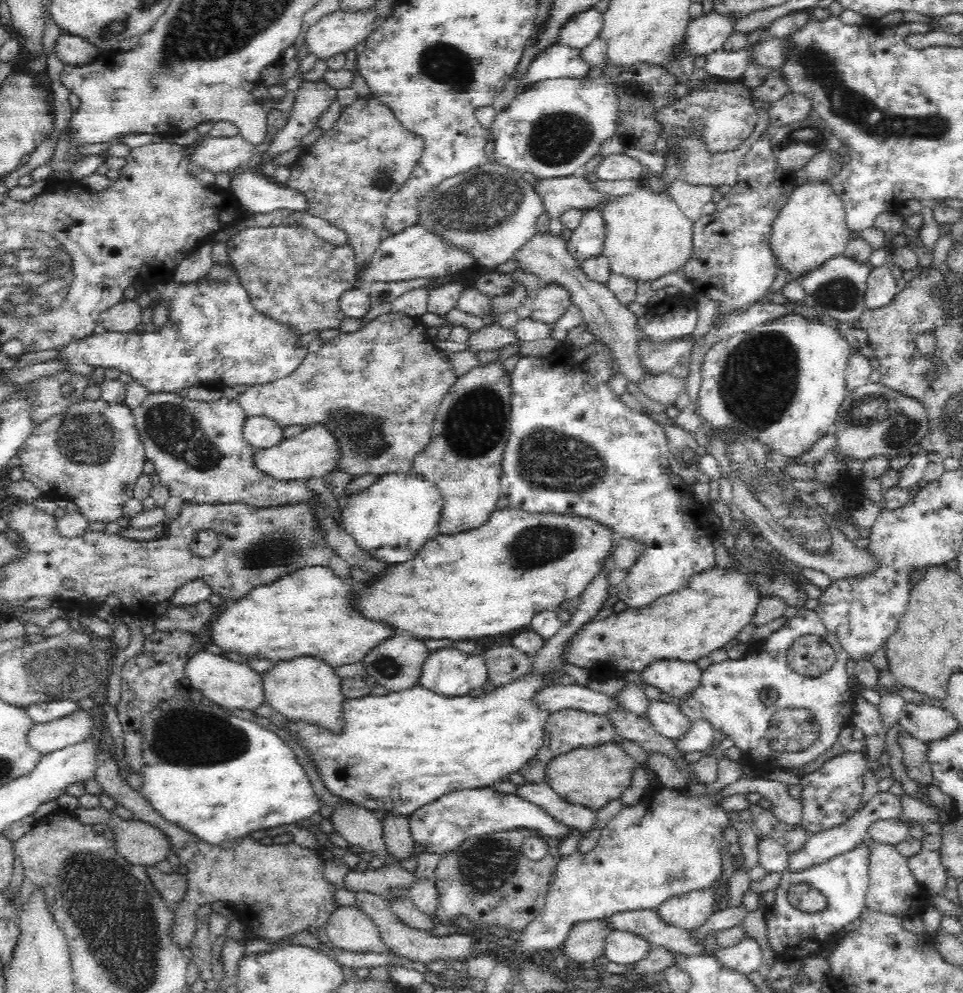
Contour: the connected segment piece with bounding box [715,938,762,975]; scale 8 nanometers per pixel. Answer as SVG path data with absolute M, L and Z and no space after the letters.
M752 938L736 944L736 946L720 950L715 956L724 961L728 967L738 969L746 975L756 971L762 962L760 946Z

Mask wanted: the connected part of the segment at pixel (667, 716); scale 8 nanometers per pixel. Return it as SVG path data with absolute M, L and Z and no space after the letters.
M660 700L650 704L650 722L670 740L682 740L690 732L692 721L692 717L686 715L680 705Z

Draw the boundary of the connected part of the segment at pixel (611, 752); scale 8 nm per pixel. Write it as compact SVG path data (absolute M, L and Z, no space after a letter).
M612 740L604 744L577 748L554 758L548 764L548 784L565 802L582 804L598 811L609 802L625 796L633 786L636 768L641 767L643 766L636 762L620 743Z

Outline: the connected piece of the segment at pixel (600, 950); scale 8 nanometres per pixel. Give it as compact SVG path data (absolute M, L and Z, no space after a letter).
M606 919L576 924L564 942L565 957L590 963L605 956L607 939L618 929Z

